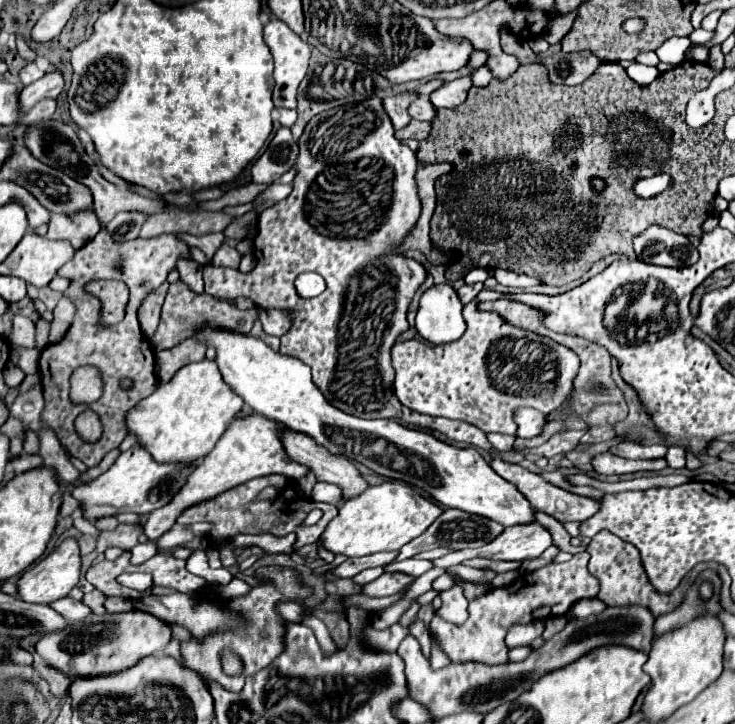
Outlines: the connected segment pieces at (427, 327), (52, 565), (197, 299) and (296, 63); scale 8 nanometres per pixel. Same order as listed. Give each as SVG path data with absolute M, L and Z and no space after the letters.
M435 284L429 290L425 290L419 300L419 310L417 310L417 318L415 318L417 332L431 344L445 344L445 342L459 340L461 334L465 332L465 320L461 316L461 310L463 310L463 304L461 304L457 292L453 290L453 286Z
M69 536L65 538L51 554L47 554L43 560L39 560L31 570L27 570L19 580L19 598L33 602L33 604L51 604L63 596L69 594L73 586L79 582L79 568L81 568L81 556L79 556L79 544L77 538Z
M177 282L177 284L169 286L165 304L161 308L159 328L157 328L155 336L149 338L149 344L151 344L151 348L155 352L169 350L169 348L177 346L181 340L185 340L189 336L195 336L205 326L219 328L219 330L229 330L229 332L237 332L237 334L249 334L249 330L253 326L253 320L257 320L257 310L255 308L239 310L237 306L233 306L233 304L229 304L225 300L219 300L219 298L211 298L209 294L197 296L195 292L191 292L187 288L187 284Z
M279 20L265 26L265 44L275 60L273 102L277 108L297 108L297 88L307 74L311 48Z

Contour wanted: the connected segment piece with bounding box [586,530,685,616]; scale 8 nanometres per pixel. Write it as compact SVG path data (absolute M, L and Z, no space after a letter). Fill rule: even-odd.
M607 530L600 531L591 540L591 544L586 549L591 556L589 560L589 572L599 580L599 600L605 602L607 606L631 606L631 604L641 604L647 606L655 616L663 616L671 610L675 610L681 600L683 600L683 590L685 582L673 590L671 594L659 594L647 580L645 570L639 556L639 550L631 546L629 542L621 540L619 536L610 533Z

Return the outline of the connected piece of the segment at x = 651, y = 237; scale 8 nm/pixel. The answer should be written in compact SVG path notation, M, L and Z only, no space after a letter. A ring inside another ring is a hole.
M651 226L635 240L635 254L639 260L657 266L685 268L699 260L697 248L681 234L675 234L663 226Z

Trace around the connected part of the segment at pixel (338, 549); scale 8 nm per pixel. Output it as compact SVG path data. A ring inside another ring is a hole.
M385 480L383 484L369 486L355 498L349 498L339 514L329 522L327 530L319 538L327 550L345 556L367 556L383 550L399 550L403 544L423 534L437 518L443 514L443 508L421 494L411 486L395 480Z

